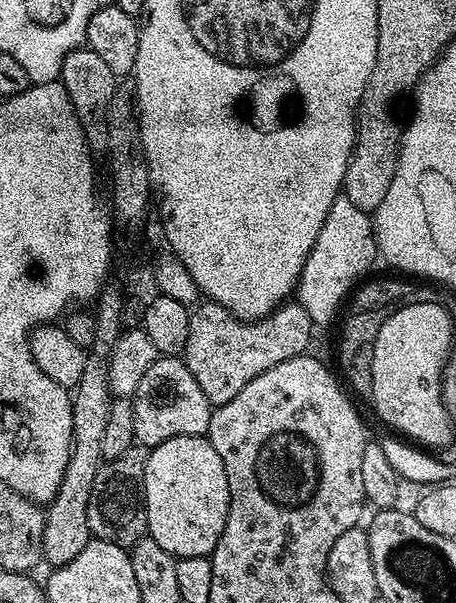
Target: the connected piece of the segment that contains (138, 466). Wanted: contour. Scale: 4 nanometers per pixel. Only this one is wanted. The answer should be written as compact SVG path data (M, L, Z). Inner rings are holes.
M135 444L132 448L128 448L128 452L124 452L124 456L111 462L103 461L99 466L96 480L92 484L92 496L88 500L88 528L97 541L129 548L135 546L141 538L147 537L144 472L149 455L150 450L147 447Z

